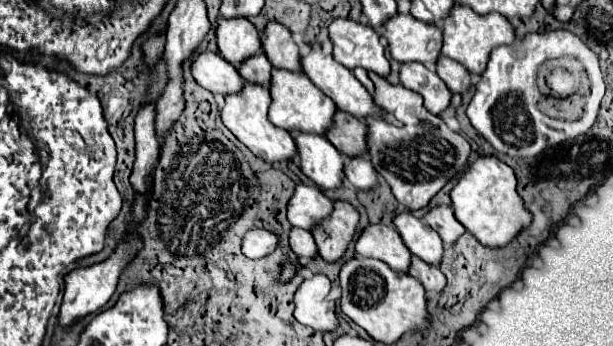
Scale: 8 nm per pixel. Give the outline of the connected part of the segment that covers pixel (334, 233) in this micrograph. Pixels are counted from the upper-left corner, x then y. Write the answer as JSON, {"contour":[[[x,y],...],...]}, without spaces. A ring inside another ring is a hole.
{"contour":[[[335,202],[335,210],[329,216],[329,222],[321,222],[321,226],[311,232],[317,242],[319,254],[327,262],[339,260],[345,254],[347,246],[353,242],[357,224],[359,212],[347,202]]]}

